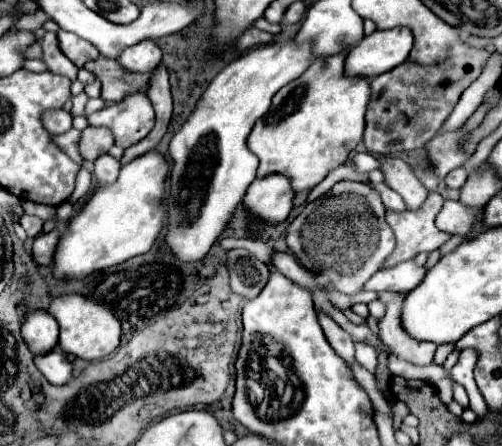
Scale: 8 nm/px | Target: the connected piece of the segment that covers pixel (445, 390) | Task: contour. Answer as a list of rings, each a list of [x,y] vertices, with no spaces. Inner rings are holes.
[[[441,379],[437,385],[435,385],[437,393],[439,393],[439,399],[449,405],[453,401],[453,381],[451,379]]]

